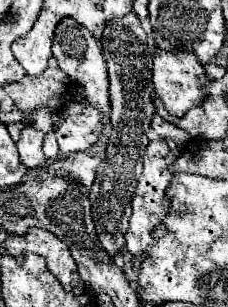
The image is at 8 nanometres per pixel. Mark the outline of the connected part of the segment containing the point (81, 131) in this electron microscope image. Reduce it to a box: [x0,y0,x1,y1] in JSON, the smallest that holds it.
[56,107,102,153]

